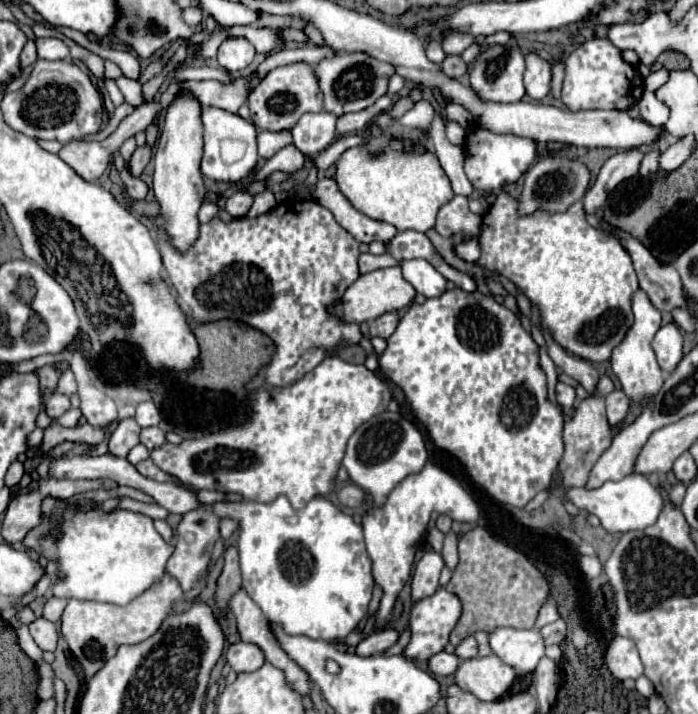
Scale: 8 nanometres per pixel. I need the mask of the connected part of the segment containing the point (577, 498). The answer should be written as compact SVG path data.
M629 474L623 480L607 482L597 490L569 488L569 498L577 508L589 510L589 514L595 514L607 532L643 530L643 528L655 524L655 520L663 508L663 498L661 498L659 490L641 474Z

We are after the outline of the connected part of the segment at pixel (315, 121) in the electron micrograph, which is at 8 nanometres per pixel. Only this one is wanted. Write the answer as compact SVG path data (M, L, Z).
M329 112L303 114L295 128L291 130L295 148L301 150L305 156L323 152L337 138L335 122L337 118Z

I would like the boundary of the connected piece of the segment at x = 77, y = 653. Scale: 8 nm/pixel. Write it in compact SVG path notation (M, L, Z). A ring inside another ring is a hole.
M165 574L159 582L155 582L147 592L131 600L127 606L71 598L61 616L61 634L73 656L81 662L85 676L91 678L99 668L103 668L103 664L117 652L121 644L137 644L155 634L169 614L171 602L181 600L181 594L183 590L179 588L177 580L171 574Z

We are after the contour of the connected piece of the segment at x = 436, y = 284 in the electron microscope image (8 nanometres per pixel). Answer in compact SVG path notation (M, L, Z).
M405 260L401 262L403 278L423 294L425 298L437 298L447 290L447 280L427 260Z

